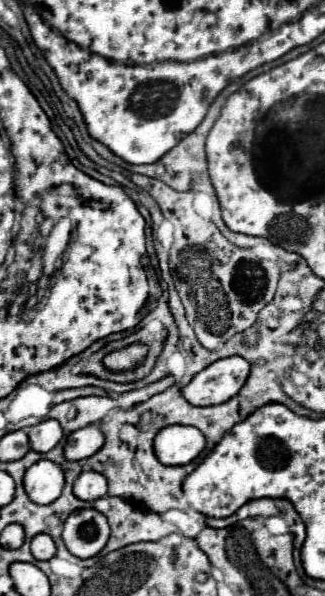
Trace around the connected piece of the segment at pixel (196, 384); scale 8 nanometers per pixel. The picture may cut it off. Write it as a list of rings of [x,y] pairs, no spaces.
[[[222,358],[198,372],[186,386],[180,388],[180,392],[194,406],[216,406],[236,396],[248,374],[250,364],[244,358]]]

